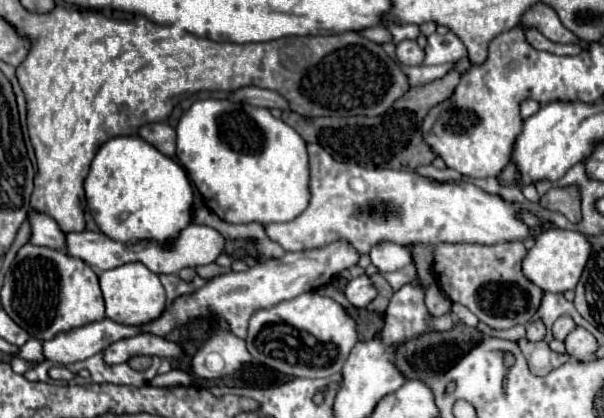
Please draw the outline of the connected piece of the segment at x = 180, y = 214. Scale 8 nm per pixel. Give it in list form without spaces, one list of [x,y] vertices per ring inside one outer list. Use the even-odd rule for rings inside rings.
[[[118,136],[108,140],[98,150],[90,166],[84,190],[88,212],[94,216],[100,232],[118,242],[134,242],[134,240],[164,242],[168,238],[176,238],[178,232],[186,228],[192,220],[192,186],[186,176],[186,170],[138,136]]]

